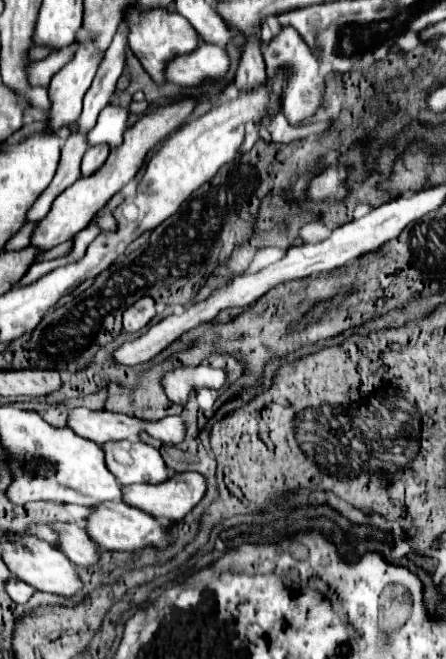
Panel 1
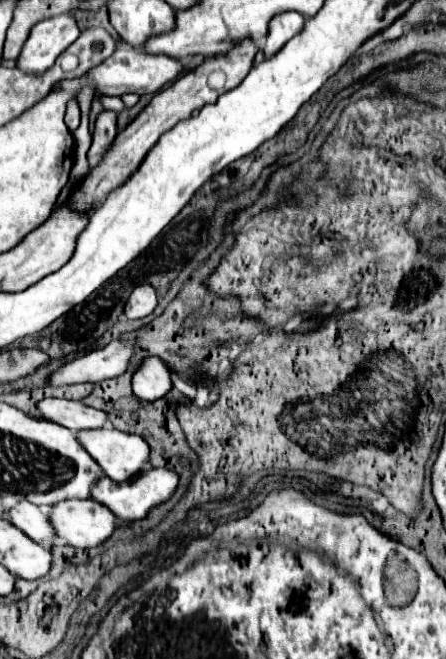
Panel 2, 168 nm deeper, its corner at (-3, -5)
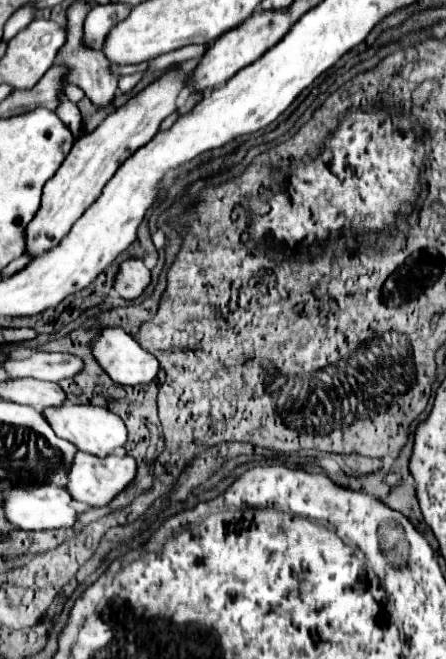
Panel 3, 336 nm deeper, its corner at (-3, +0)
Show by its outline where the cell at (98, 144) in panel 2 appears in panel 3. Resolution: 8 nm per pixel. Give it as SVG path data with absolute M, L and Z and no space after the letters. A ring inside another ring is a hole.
M77 2L73 4L69 10L67 10L67 18L69 18L69 26L67 26L67 44L63 48L63 52L59 52L57 60L67 64L67 68L75 68L75 72L71 72L71 84L77 84L79 88L83 88L83 92L87 94L87 98L93 102L93 106L97 110L103 110L107 106L113 104L113 98L115 98L115 92L117 92L117 80L109 76L107 72L107 64L109 60L105 58L103 52L99 50L93 50L93 48L83 48L81 46L81 34L83 34L83 20L87 16L87 12L91 10L93 6L89 4L83 4L83 2Z

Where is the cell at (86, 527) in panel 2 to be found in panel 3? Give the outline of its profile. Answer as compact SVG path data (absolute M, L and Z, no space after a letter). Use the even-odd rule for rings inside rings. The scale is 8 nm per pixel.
M43 484L43 488L11 488L7 494L7 504L3 504L3 516L19 526L21 530L57 530L57 528L73 528L81 516L81 508L73 504L71 494L65 488L55 484Z

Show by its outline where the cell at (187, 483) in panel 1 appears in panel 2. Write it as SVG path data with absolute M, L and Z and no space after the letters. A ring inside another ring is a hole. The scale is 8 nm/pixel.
M153 467L153 469L143 469L143 473L139 477L135 477L135 481L111 481L109 477L101 477L97 483L95 483L95 489L91 489L91 499L99 501L101 505L107 505L107 509L111 509L115 513L115 517L119 517L121 521L129 523L129 521L135 521L135 519L143 519L151 507L167 501L175 487L177 487L177 473L169 471L169 469L163 469L163 467Z

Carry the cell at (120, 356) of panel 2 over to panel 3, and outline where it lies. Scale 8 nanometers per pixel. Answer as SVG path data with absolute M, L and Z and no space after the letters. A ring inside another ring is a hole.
M33 352L23 360L5 360L3 368L11 378L35 378L47 382L61 382L73 378L83 370L83 360L67 352Z

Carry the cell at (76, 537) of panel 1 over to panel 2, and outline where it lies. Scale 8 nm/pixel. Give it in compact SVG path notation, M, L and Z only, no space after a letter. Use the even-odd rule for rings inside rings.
M19 501L19 503L11 505L11 507L7 507L5 515L9 517L9 521L17 529L21 529L33 541L51 545L51 539L55 537L55 531L47 523L47 515L37 505L31 505L27 501Z

